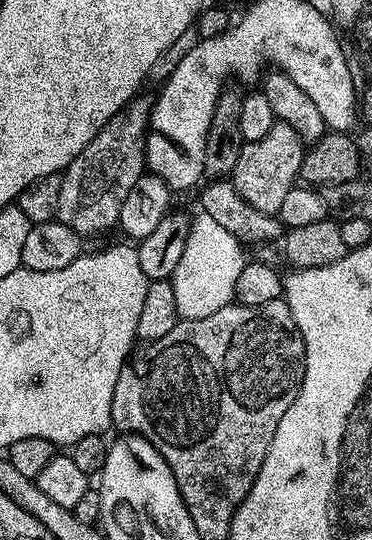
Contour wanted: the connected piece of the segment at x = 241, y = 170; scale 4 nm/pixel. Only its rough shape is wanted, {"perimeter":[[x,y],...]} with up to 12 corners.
{"perimeter":[[277,122],[230,173],[249,209],[279,213],[306,145]]}

